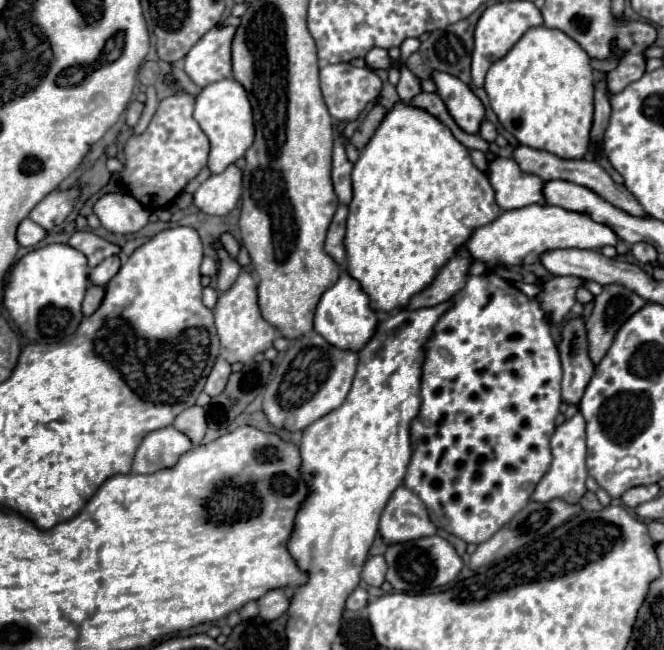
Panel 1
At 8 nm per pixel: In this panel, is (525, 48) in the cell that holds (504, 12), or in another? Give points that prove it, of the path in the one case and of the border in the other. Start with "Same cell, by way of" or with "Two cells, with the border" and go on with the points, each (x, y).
Two cells, with the border (483, 88), (488, 69), (498, 59), (505, 57), (526, 31), (534, 27), (543, 26)

